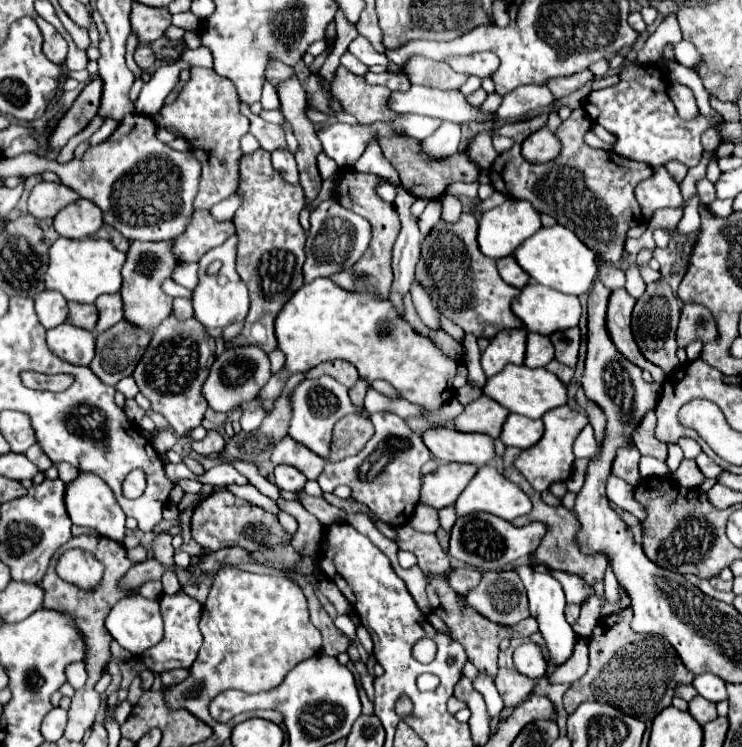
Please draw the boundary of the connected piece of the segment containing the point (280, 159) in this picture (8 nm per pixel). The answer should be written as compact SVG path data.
M274 150L272 152L272 164L290 184L298 184L298 166L296 166L296 160L294 160L292 152Z

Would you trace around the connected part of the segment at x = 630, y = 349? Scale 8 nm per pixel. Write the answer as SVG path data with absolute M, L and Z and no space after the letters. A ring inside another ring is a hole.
M618 290L612 292L608 298L608 312L606 312L606 330L610 334L610 340L614 342L614 346L618 348L618 352L622 352L632 364L640 366L642 370L648 370L652 374L654 380L658 380L658 384L664 382L666 374L662 368L658 368L656 364L648 362L642 352L638 350L634 336L632 336L632 328L630 328L630 316L632 316L632 308L634 308L634 298L626 292L626 290Z

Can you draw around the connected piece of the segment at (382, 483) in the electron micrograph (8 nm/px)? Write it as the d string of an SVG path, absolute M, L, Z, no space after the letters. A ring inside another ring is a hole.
M376 412L370 416L370 420L376 428L376 434L368 440L366 448L352 458L326 462L326 480L332 480L332 486L348 484L352 488L352 498L366 504L382 522L398 528L408 524L410 516L414 514L422 476L420 468L430 460L430 450L400 416L390 412Z

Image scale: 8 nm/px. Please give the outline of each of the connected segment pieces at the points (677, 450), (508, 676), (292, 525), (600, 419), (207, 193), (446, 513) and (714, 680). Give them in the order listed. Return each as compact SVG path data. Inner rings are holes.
M668 444L668 457L667 457L667 465L673 466L670 471L674 473L676 471L675 466L679 466L682 460L684 459L684 454L680 446L678 444Z
M500 668L496 674L496 686L504 700L504 706L512 706L516 702L522 702L534 688L534 680L526 678L518 672L510 672L506 668Z
M280 509L278 520L281 526L287 531L287 533L289 533L291 537L293 537L298 529L298 523L296 519Z
M582 388L576 392L576 402L578 402L578 406L580 406L580 408L584 408L584 410L586 410L586 414L588 414L588 420L590 420L590 424L592 424L594 432L596 432L596 440L600 442L600 440L602 440L604 426L606 426L606 418L602 416L602 410L600 410L600 408L598 408L594 402L586 400L586 396L584 396Z
M192 68L190 80L184 84L176 102L170 106L162 106L158 114L150 116L156 126L174 128L176 136L184 138L190 144L190 152L202 166L200 190L194 198L196 210L210 210L214 204L222 202L238 190L242 158L240 138L250 130L250 122L240 114L238 102L240 98L236 94L236 88L228 78L218 76L210 68Z
M452 506L442 508L442 510L438 512L438 516L440 516L440 528L442 528L444 532L450 532L450 530L452 530L452 526L454 526L454 522L456 522L454 508L452 508Z
M700 674L700 676L696 676L694 682L692 682L692 686L696 688L696 692L700 696L704 696L710 702L726 700L726 682L722 682L714 674Z

